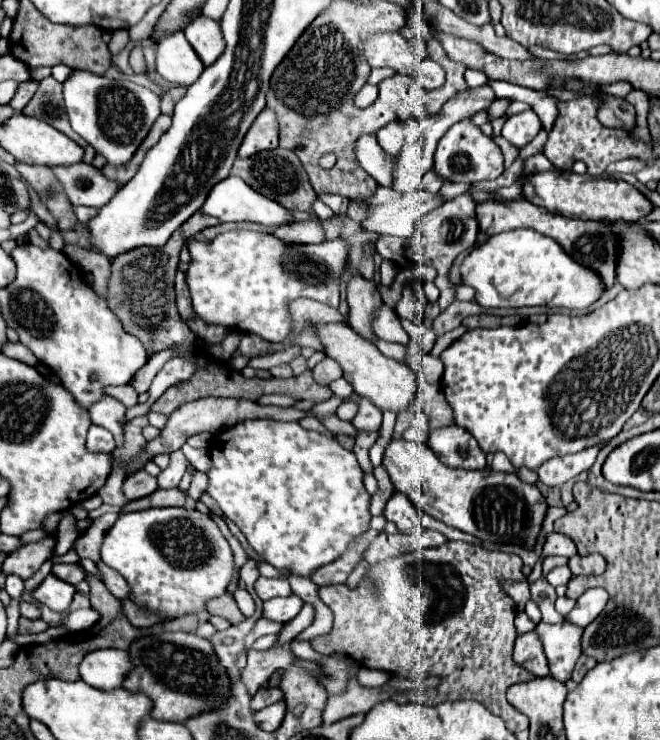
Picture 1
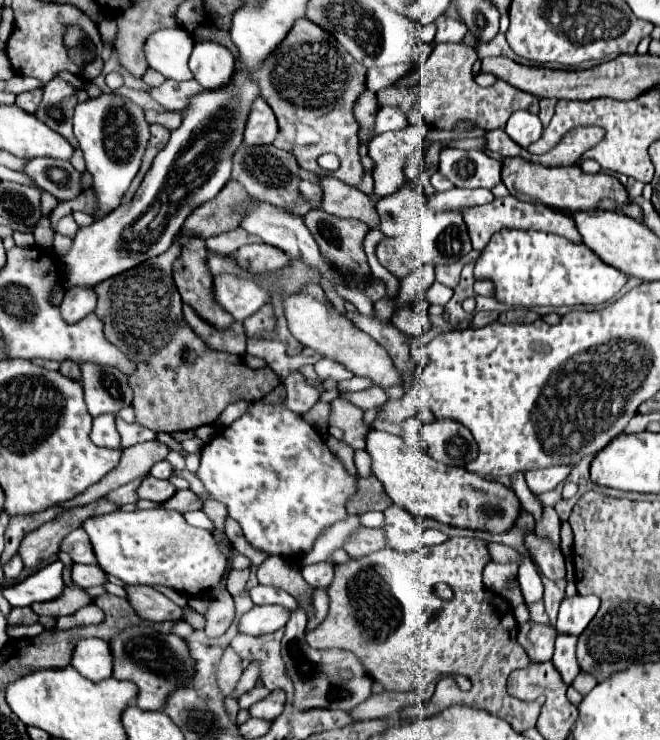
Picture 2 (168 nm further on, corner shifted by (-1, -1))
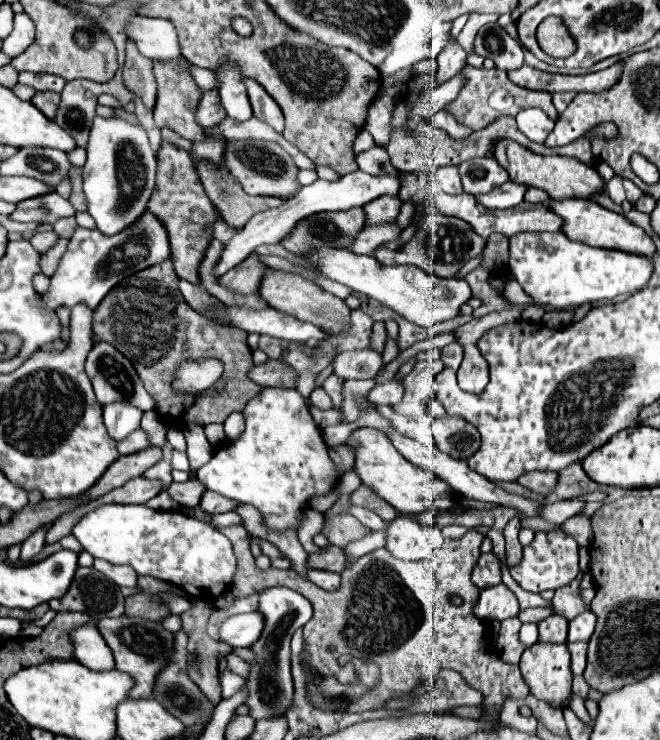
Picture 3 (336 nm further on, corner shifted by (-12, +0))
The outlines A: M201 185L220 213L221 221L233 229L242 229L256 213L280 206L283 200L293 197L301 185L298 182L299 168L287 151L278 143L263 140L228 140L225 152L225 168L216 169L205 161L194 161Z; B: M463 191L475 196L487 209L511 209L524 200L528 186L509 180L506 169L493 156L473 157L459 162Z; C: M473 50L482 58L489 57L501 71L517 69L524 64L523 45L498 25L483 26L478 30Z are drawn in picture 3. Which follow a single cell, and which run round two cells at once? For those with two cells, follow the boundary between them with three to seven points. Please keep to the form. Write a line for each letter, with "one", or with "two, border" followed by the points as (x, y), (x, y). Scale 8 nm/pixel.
A: two, border (225, 169), (250, 194), (276, 196), (282, 200)
B: two, border (508, 180), (487, 192), (478, 193), (475, 196)
C: one

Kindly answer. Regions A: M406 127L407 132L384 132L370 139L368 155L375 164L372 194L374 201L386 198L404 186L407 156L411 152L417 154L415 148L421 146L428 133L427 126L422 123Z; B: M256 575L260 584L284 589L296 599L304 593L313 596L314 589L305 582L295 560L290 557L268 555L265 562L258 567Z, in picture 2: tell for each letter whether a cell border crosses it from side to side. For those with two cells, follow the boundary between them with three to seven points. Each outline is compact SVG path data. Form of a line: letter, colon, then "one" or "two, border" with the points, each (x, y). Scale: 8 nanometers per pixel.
A: one
B: one

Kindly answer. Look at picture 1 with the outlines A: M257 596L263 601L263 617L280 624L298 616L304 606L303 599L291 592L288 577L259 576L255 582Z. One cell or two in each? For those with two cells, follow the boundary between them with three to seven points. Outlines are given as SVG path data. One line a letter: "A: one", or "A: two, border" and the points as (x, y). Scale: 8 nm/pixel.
A: two, border (291, 593), (285, 596), (275, 596), (263, 601)

